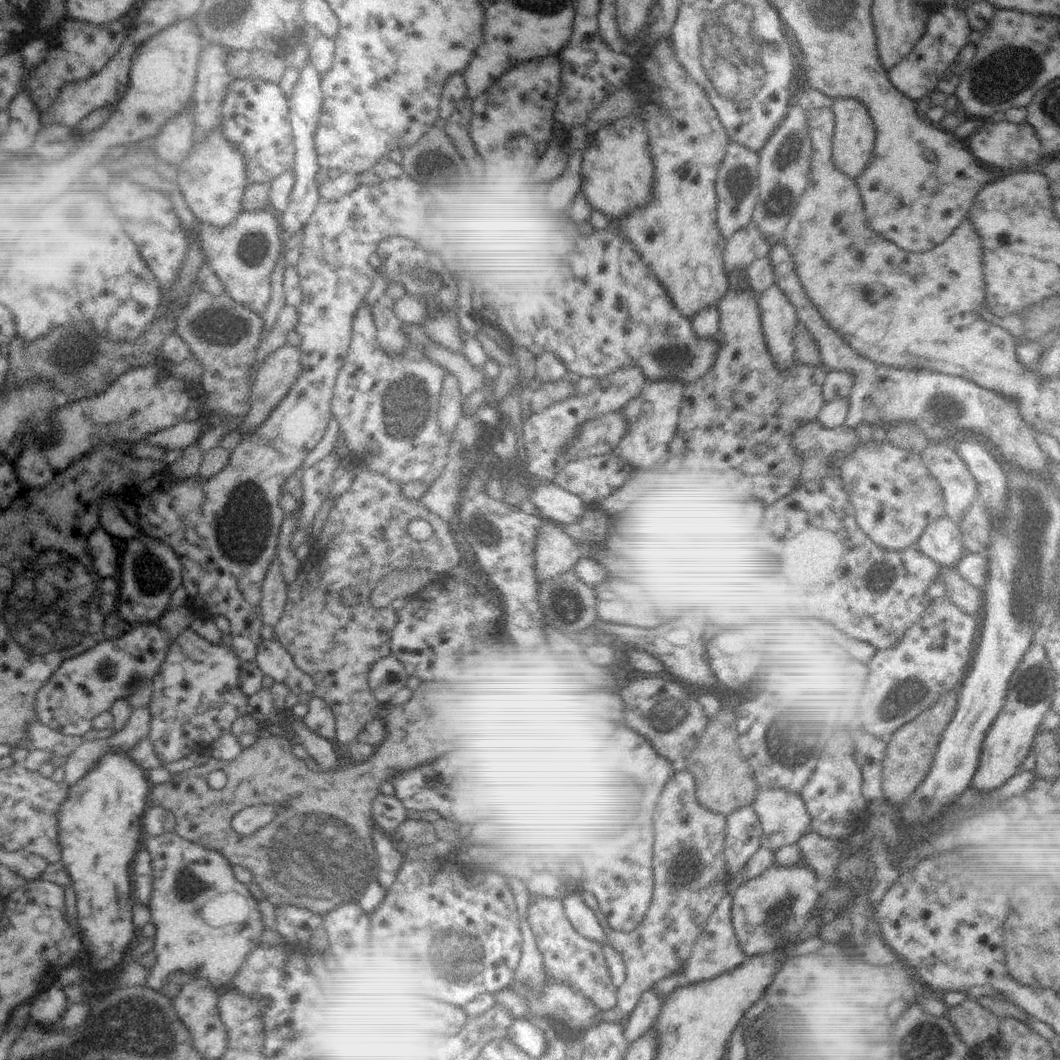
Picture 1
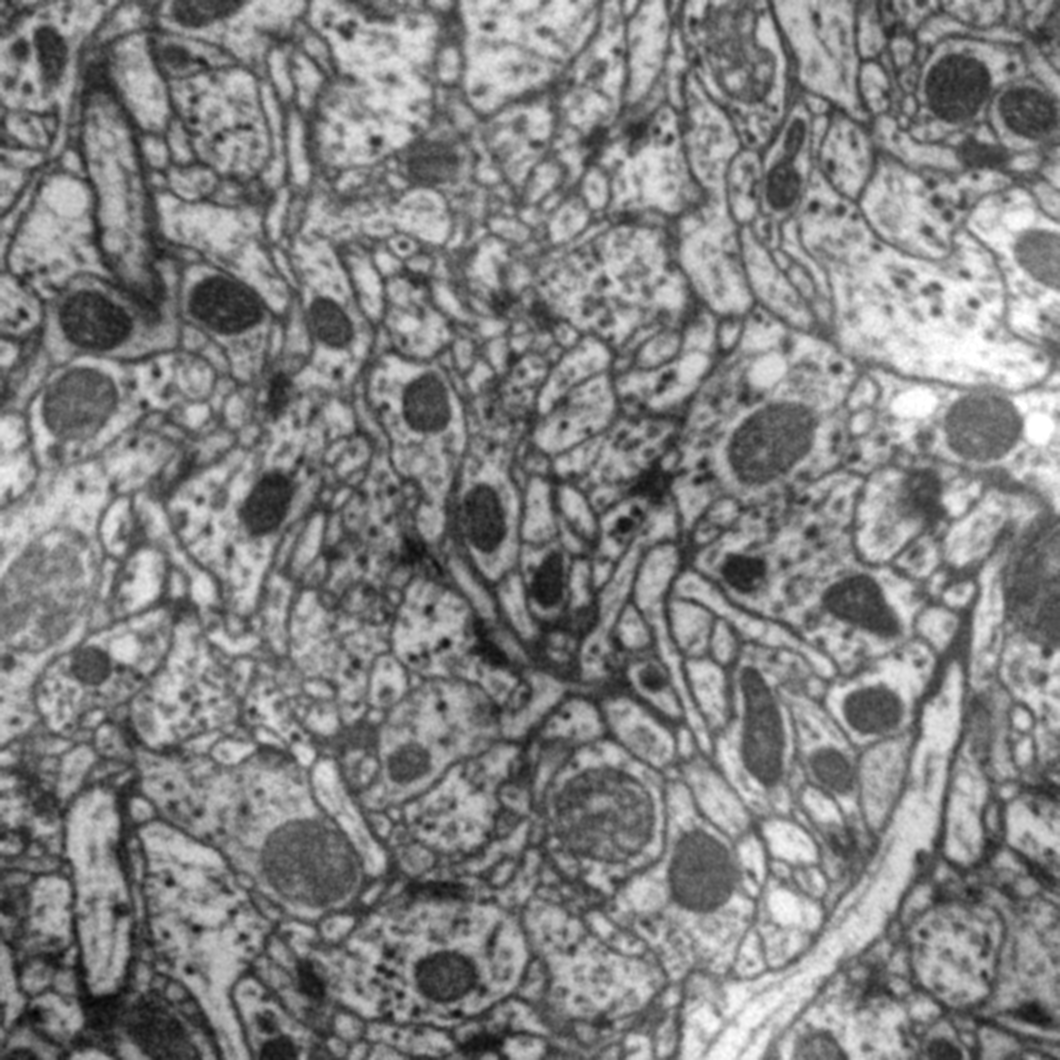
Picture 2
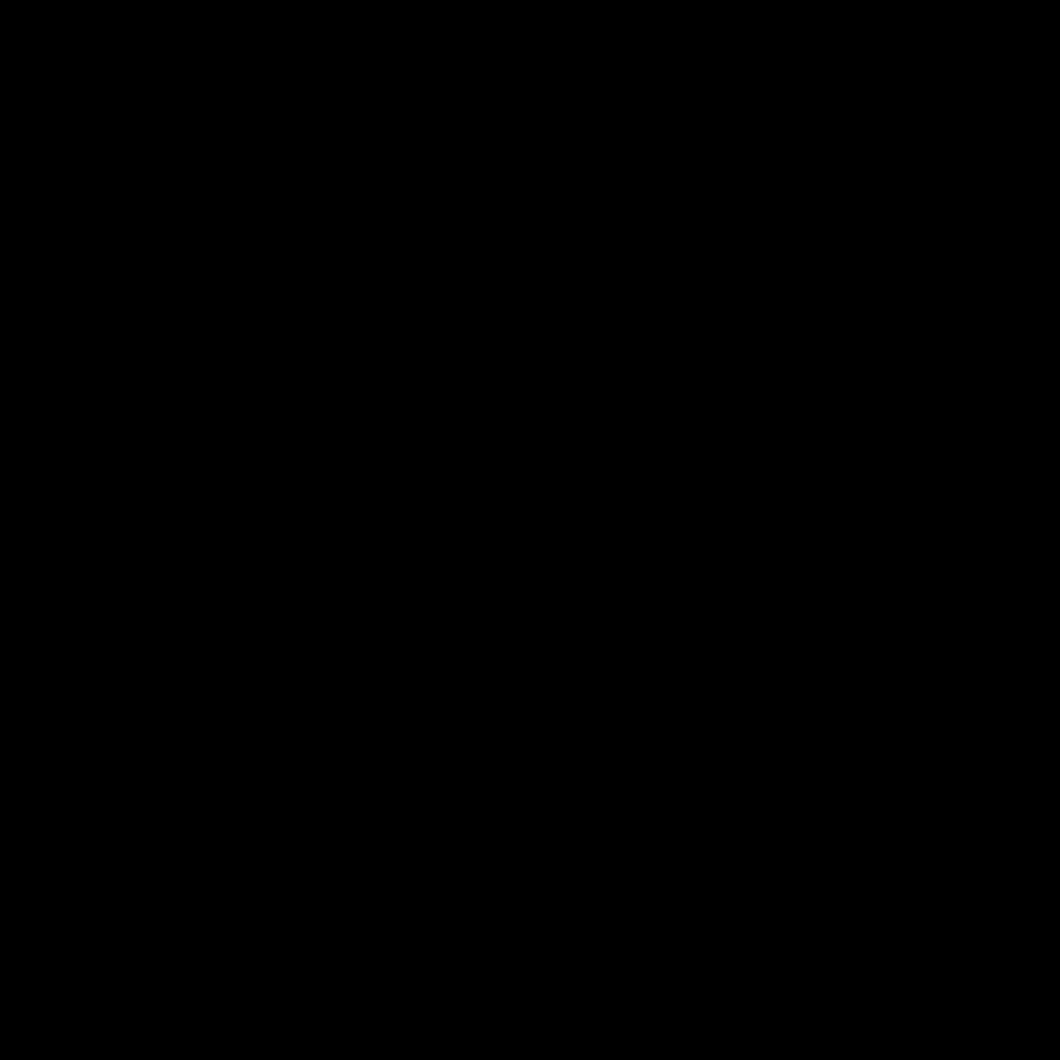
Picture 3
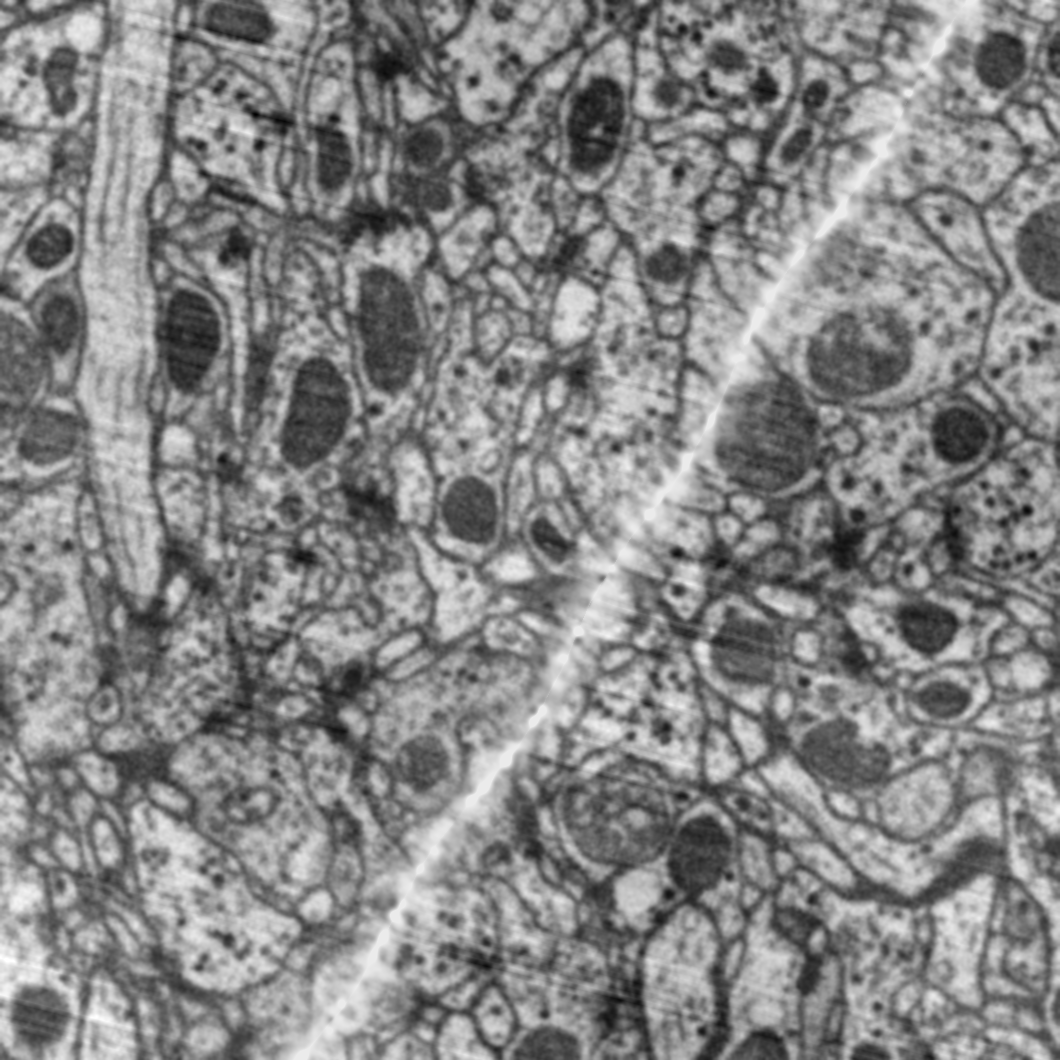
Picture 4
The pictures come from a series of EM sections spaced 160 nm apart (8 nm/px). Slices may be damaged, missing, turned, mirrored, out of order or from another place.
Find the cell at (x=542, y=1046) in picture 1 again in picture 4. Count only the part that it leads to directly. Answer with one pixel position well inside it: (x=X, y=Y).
(x=495, y=1019)

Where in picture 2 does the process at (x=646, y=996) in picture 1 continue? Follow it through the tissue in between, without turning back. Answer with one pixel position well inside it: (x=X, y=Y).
(x=667, y=1035)

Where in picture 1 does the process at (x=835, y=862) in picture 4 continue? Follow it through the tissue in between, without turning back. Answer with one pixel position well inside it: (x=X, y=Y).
(x=784, y=824)

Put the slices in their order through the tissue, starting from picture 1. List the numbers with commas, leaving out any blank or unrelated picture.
1, 2, 4

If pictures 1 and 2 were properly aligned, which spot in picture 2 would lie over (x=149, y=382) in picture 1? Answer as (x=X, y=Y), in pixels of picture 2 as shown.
(x=176, y=353)

